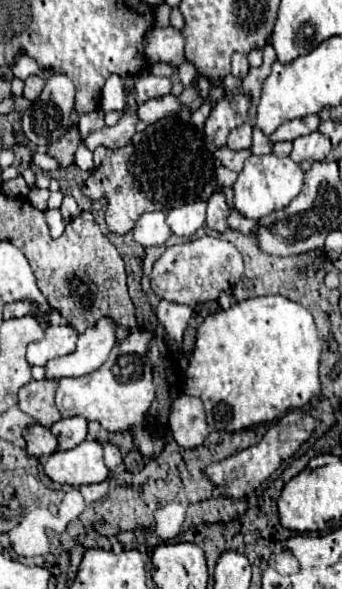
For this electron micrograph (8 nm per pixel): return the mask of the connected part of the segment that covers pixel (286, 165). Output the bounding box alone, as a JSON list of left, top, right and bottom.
[233,155,303,219]

